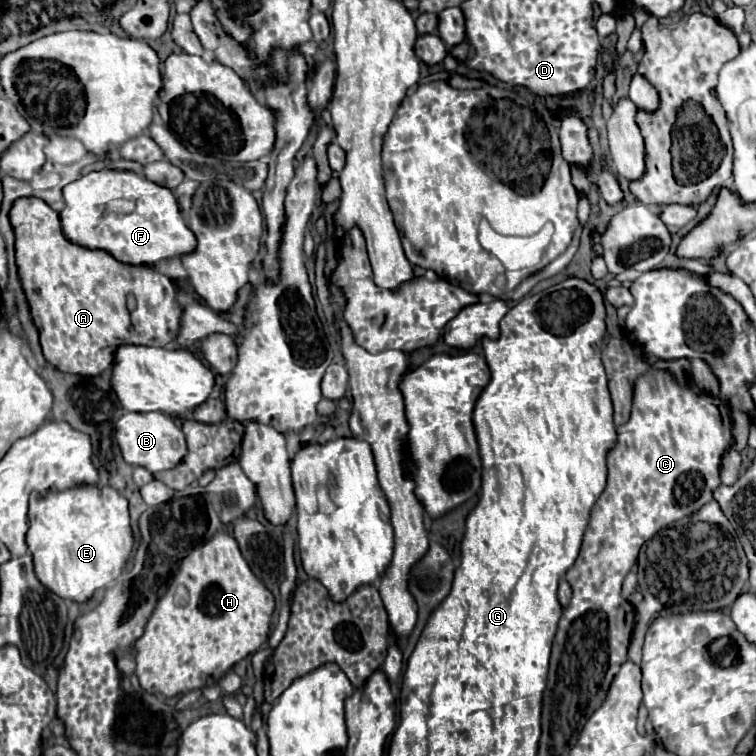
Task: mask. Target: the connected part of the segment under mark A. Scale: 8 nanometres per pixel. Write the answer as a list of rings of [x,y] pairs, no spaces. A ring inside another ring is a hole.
[[[20,198],[14,202],[10,220],[16,232],[16,262],[32,310],[32,318],[40,330],[40,344],[46,360],[62,372],[80,376],[98,376],[114,366],[118,346],[166,346],[178,338],[182,306],[176,296],[174,282],[150,266],[130,266],[114,260],[104,250],[90,250],[72,244],[60,228],[60,216],[44,200]]]

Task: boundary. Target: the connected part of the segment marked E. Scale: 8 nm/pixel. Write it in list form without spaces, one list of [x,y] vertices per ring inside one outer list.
[[[76,486],[62,492],[32,492],[30,494],[30,528],[26,544],[34,556],[34,568],[38,580],[64,600],[86,602],[98,588],[104,588],[116,580],[128,562],[134,548],[134,534],[130,528],[128,500],[110,486]]]

